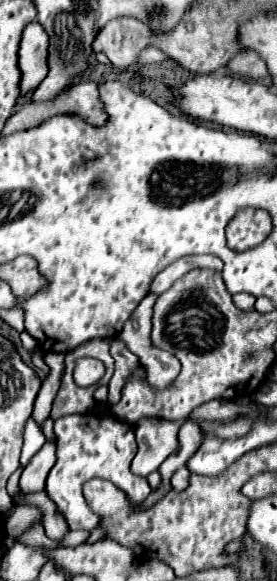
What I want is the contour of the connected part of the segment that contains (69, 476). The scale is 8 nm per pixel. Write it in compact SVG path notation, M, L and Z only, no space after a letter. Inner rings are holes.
M100 413L64 415L54 421L54 433L58 439L58 461L48 475L46 493L64 513L70 529L92 531L102 521L102 517L94 515L94 511L90 511L90 507L82 499L82 485L88 479L105 478L122 487L132 505L142 503L146 499L146 495L150 493L150 485L146 483L144 477L138 477L130 471L130 462L137 452L134 427L130 423L120 421L114 415Z

